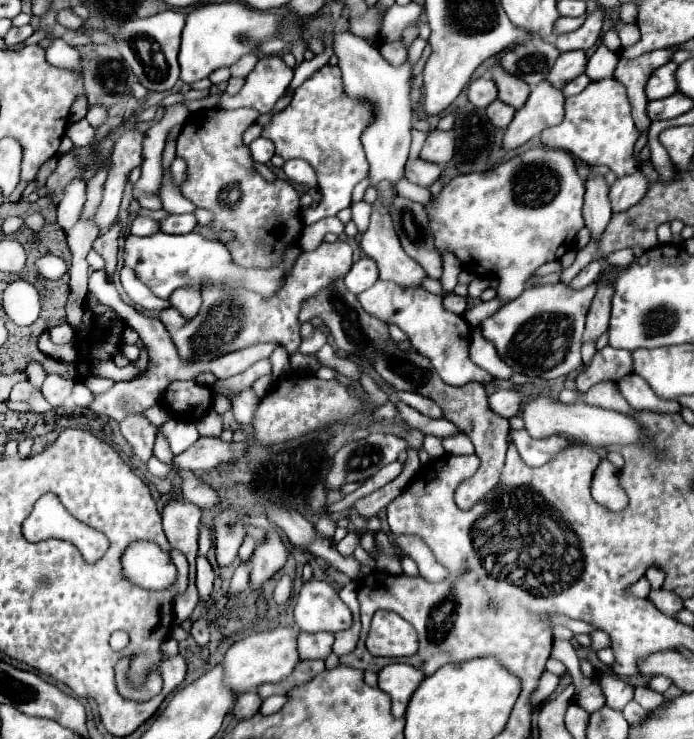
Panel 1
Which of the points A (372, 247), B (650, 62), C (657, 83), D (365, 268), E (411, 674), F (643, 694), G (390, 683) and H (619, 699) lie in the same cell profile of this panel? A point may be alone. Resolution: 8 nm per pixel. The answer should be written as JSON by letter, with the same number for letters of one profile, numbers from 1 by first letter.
{"A":1,"B":2,"C":3,"D":4,"E":5,"F":6,"G":5,"H":7}

